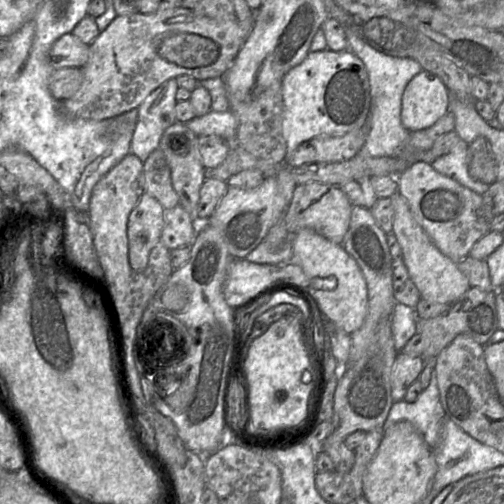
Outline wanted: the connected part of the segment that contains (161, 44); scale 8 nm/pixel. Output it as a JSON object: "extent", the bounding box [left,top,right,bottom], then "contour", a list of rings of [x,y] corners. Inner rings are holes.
{"extent":[61,7,253,120],"contour":[[[178,7],[157,13],[118,15],[108,27],[89,44],[87,62],[81,67],[83,82],[69,99],[61,101],[61,109],[73,119],[104,120],[137,108],[143,100],[165,81],[189,75],[198,82],[225,75],[253,28],[253,19],[244,22],[218,21],[197,15],[193,8]]]}

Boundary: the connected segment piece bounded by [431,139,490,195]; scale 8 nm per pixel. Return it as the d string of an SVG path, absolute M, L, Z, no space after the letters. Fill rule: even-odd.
M460 139L451 150L431 163L432 168L456 180L461 185L483 195L490 185L474 179L468 171L467 150L468 145L463 139Z

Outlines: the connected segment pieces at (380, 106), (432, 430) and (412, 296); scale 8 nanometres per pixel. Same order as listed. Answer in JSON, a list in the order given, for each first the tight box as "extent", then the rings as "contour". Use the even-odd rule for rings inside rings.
[{"extent":[342,25,422,161],"contour":[[[342,25],[342,27],[346,36],[348,50],[354,53],[363,62],[371,88],[370,127],[366,141],[358,154],[366,157],[390,156],[397,159],[417,161],[417,154],[421,152],[411,150],[408,145],[410,131],[408,131],[401,122],[401,101],[407,84],[414,76],[422,71],[421,65],[410,58],[393,57],[380,53],[366,44],[352,29],[344,25]]]},{"extent":[383,372,445,449],"contour":[[[433,372],[429,385],[413,402],[394,402],[384,422],[383,431],[400,422],[410,422],[421,434],[426,444],[434,449],[441,438],[445,413],[440,404],[437,379]]]},{"extent":[387,233,421,309],"contour":[[[392,233],[387,234],[387,242],[392,256],[393,293],[395,300],[397,303],[415,309],[421,296],[409,276],[408,270],[403,261],[401,247]]]}]

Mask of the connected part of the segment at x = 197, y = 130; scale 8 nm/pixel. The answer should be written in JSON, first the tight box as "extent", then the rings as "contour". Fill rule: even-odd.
{"extent":[184,110,237,146],"contour":[[[210,110],[203,116],[196,116],[184,123],[197,136],[218,136],[230,146],[237,131],[237,120],[231,111],[216,112]]]}

